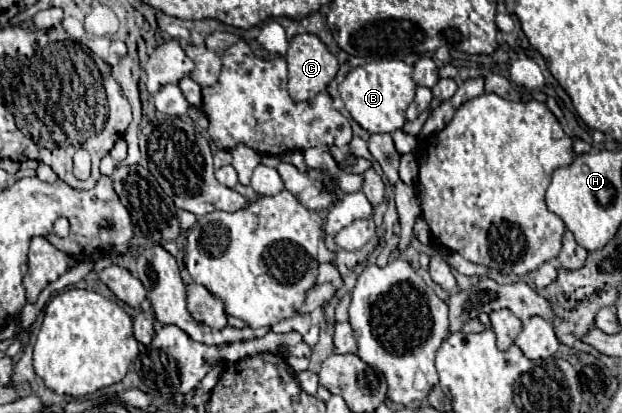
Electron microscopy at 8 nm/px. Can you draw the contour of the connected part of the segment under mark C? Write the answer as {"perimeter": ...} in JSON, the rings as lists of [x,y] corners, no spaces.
{"perimeter":[[[311,33],[295,35],[285,59],[289,63],[289,95],[295,103],[307,101],[325,91],[339,69],[337,57],[317,35]]]}

